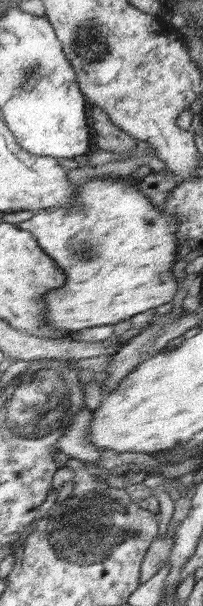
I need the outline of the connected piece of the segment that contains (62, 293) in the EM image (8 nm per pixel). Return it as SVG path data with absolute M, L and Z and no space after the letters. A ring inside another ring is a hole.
M116 177L92 179L83 182L80 190L76 191L76 200L72 208L56 208L56 209L42 209L40 212L35 212L34 216L30 220L24 220L24 222L18 222L16 227L22 228L22 230L29 231L34 238L38 240L38 245L41 246L42 251L46 252L56 263L57 266L62 266L62 270L66 270L66 274L70 274L70 282L68 286L62 286L62 290L54 290L54 294L48 294L50 298L43 298L44 300L50 300L50 308L48 308L47 319L48 326L52 330L58 330L60 332L79 332L80 330L86 330L90 328L96 328L98 326L110 326L120 323L120 320L126 320L140 314L140 312L146 312L150 308L158 308L166 302L171 302L176 292L178 292L178 282L173 277L173 267L175 265L175 259L178 253L178 248L182 242L177 238L177 226L176 216L172 214L166 214L162 208L154 206L148 196L144 196L140 188L138 188L139 180Z

